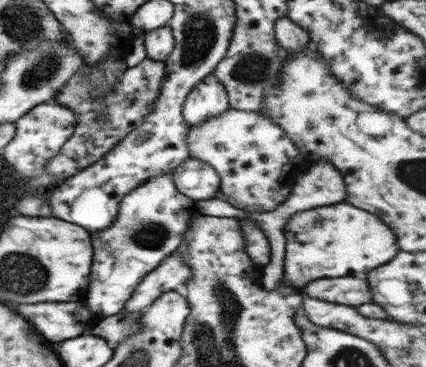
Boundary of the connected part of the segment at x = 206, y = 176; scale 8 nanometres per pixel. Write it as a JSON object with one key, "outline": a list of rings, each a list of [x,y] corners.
{"outline":[[[200,159],[183,160],[171,174],[175,188],[194,201],[216,198],[220,191],[221,178],[211,165]]]}

